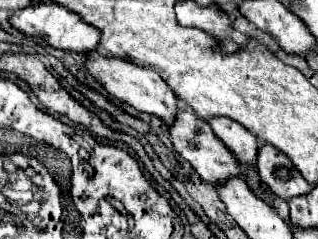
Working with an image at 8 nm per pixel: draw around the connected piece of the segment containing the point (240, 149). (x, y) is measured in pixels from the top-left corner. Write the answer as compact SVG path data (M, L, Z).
M215 116L209 120L209 126L213 128L215 136L223 140L223 144L235 152L235 158L245 166L245 164L255 164L257 162L257 150L259 150L259 140L243 128L239 122L225 118L225 116Z

